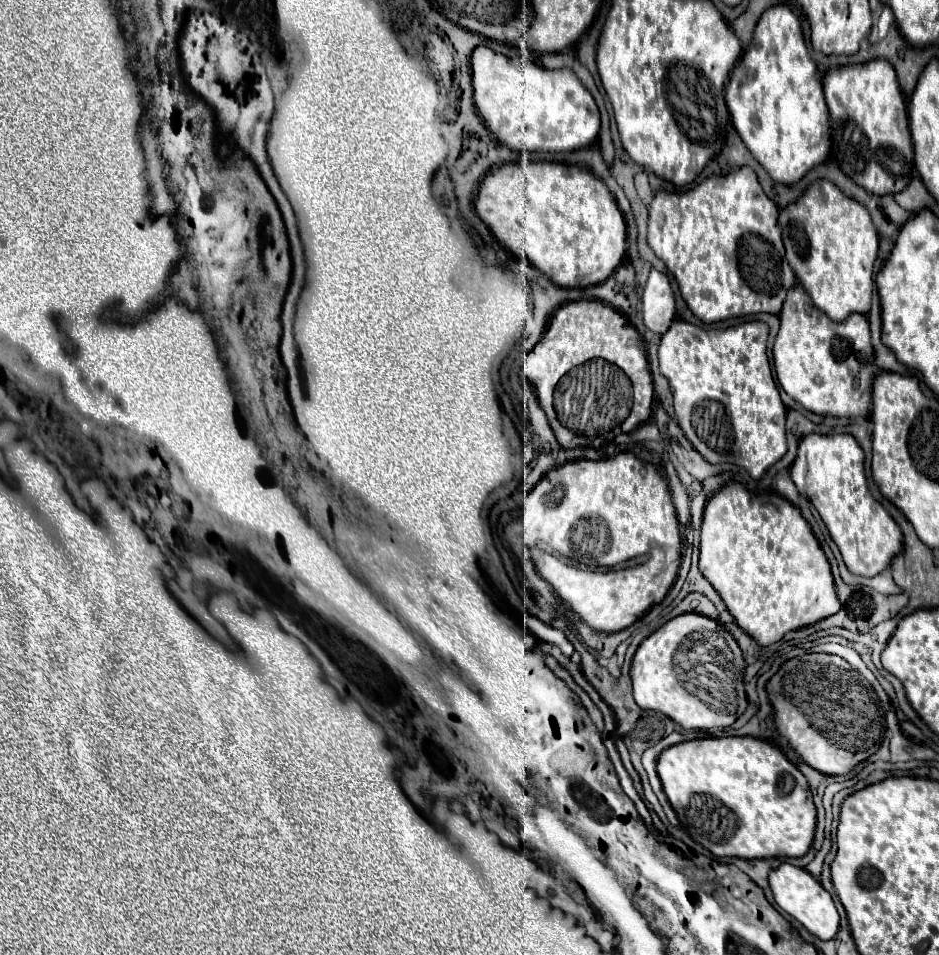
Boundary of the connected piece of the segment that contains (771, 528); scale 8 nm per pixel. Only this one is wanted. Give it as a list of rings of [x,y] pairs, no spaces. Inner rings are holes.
[[[729,483],[719,489],[705,507],[699,549],[699,571],[721,595],[737,625],[747,631],[761,647],[777,643],[787,631],[801,629],[829,617],[841,607],[829,561],[819,547],[809,523],[803,519],[797,507],[777,493],[755,495],[739,483]]]

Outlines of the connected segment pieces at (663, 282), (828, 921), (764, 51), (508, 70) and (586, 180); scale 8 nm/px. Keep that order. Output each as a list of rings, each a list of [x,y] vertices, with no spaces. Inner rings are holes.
[[[651,269],[643,291],[643,319],[655,333],[665,333],[675,317],[675,297],[665,273]]]
[[[783,863],[769,873],[769,885],[775,895],[777,905],[785,913],[795,917],[807,931],[811,931],[819,939],[833,939],[835,937],[835,933],[839,931],[839,913],[835,909],[831,895],[823,889],[823,885],[811,873],[807,873],[801,867]]]
[[[775,5],[761,15],[749,49],[743,53],[731,73],[729,85],[725,89],[725,101],[739,137],[743,139],[745,147],[753,153],[753,157],[765,167],[773,181],[793,185],[813,167],[827,161],[831,149],[831,133],[829,109],[823,97],[823,83],[817,65],[807,53],[799,19],[789,7]]]
[[[479,45],[471,55],[473,97],[491,133],[517,151],[577,151],[589,147],[601,129],[593,95],[569,67],[541,69],[523,57],[509,59]]]
[[[507,163],[493,169],[481,183],[475,201],[477,215],[513,253],[529,259],[541,273],[561,287],[589,287],[603,283],[627,249],[627,227],[615,197],[589,169],[567,163]]]

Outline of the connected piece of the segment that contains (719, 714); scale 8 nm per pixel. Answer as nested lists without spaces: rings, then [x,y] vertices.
[[[683,613],[667,621],[661,629],[651,633],[637,647],[631,663],[633,695],[641,709],[659,711],[675,723],[679,723],[683,729],[729,727],[747,707],[747,697],[743,689],[745,667],[747,665],[743,661],[737,641],[729,631],[723,629],[719,621],[695,613]]]

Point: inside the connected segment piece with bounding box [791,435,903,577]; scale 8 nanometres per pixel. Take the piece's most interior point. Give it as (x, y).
(828, 470)

